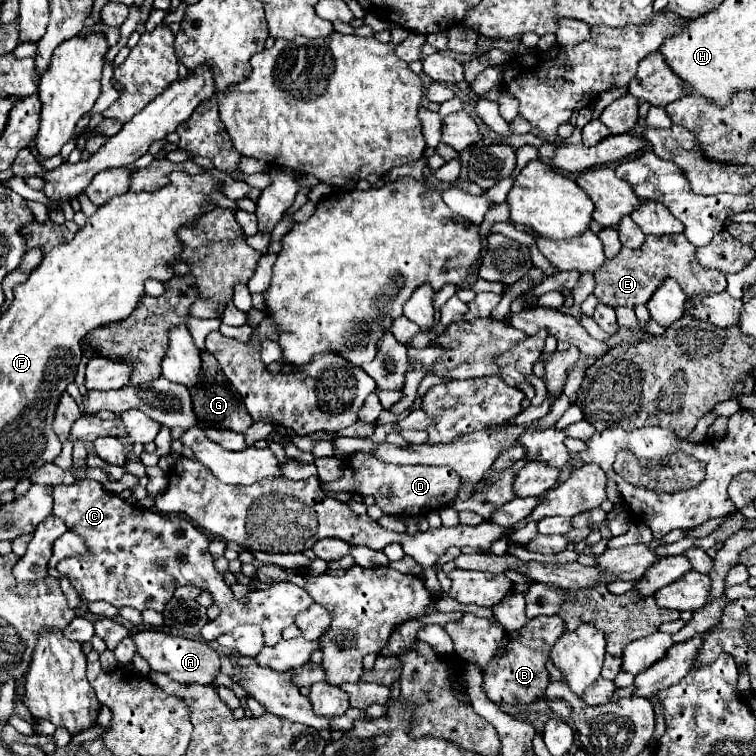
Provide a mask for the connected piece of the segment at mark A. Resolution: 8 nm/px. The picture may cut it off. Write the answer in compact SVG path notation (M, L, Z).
M141 629L133 635L133 641L137 645L137 651L141 653L141 657L149 663L153 671L161 671L179 683L211 685L213 679L219 675L217 651L201 641L187 639L187 637L175 637L175 635L157 631L157 629Z

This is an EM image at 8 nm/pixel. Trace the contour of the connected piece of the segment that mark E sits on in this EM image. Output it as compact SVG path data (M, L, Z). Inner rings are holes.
M663 235L663 237L647 237L643 247L639 249L623 247L613 259L607 261L607 267L603 267L599 275L595 275L597 287L593 295L597 295L601 303L609 307L619 305L635 307L639 303L647 303L665 277L677 279L689 297L707 297L723 293L727 287L725 275L721 271L699 267L695 259L695 247L687 243L685 235Z

